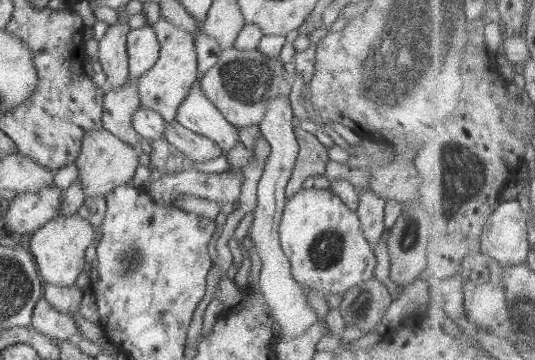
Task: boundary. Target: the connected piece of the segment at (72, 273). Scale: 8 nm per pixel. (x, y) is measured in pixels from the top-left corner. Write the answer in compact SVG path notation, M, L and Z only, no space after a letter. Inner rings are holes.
M77 215L57 216L41 228L32 233L29 241L29 251L35 260L37 271L46 284L54 284L63 287L73 287L77 277L88 270L85 261L85 249L94 241L94 231L91 223Z

